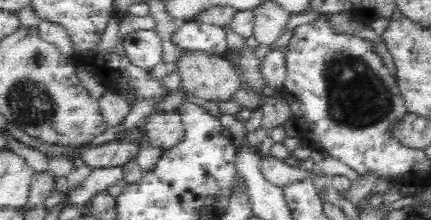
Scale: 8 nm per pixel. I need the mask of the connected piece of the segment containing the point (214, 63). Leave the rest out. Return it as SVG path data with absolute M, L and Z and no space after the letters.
M185 50L178 67L182 87L201 100L217 103L233 101L234 94L244 86L236 64L224 56Z

